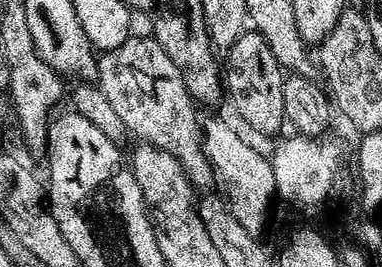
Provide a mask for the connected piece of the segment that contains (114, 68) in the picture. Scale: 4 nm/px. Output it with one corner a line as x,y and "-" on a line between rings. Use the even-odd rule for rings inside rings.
128,36
122,47
99,54
98,86
133,138
140,137
136,139
172,155
193,186
208,185
214,181
214,170
204,153
202,121
196,118
197,102
186,91
174,59
162,51
155,37
136,36

